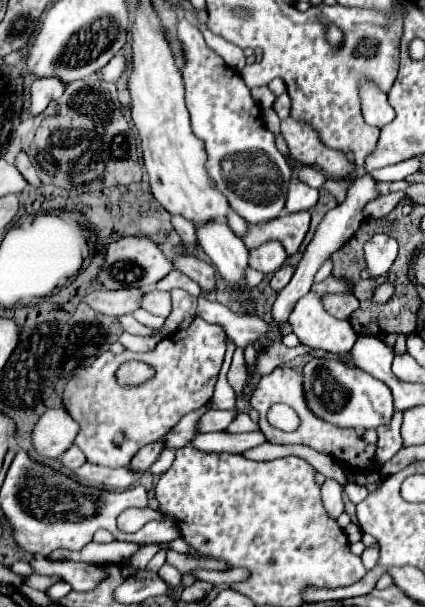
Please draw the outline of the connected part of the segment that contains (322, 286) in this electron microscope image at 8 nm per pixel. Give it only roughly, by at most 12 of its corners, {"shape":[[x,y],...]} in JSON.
{"shape":[[328,276],[292,310],[290,324],[304,346],[348,352],[356,332],[326,314],[320,298],[350,292]]}

